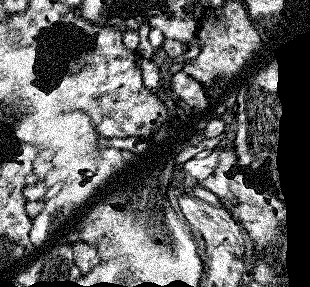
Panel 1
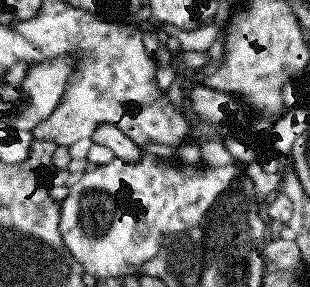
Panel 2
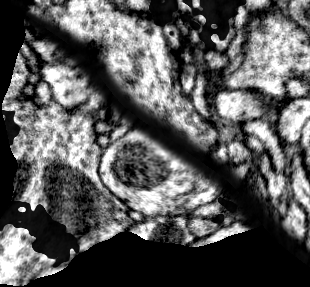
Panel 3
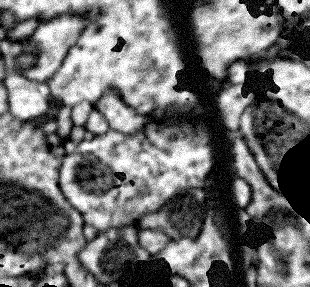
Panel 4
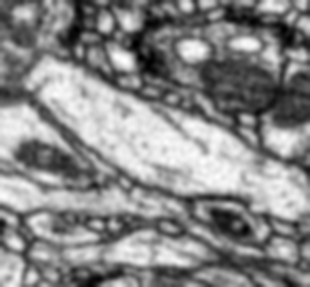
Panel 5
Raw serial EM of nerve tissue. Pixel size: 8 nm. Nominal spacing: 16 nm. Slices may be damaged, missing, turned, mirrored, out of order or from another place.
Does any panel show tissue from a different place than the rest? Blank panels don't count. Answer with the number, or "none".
5

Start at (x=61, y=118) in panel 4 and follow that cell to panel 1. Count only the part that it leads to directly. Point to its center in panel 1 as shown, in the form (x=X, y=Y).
(x=42, y=164)

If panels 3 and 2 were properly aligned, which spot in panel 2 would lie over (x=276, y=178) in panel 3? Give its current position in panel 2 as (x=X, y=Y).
(x=267, y=178)

